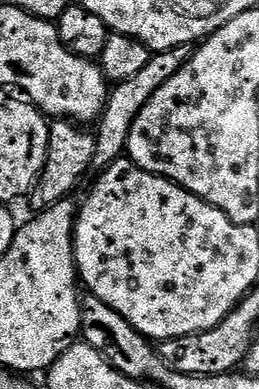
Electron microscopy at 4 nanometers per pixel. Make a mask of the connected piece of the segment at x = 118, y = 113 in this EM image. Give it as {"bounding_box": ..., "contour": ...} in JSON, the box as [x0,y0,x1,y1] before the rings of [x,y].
{"bounding_box":[94,45,193,170],"contour":[[[179,45],[161,53],[153,53],[150,63],[146,63],[146,67],[142,67],[142,71],[138,71],[138,75],[134,75],[134,79],[119,82],[109,92],[108,101],[104,104],[104,112],[100,114],[98,124],[94,129],[96,134],[94,165],[97,170],[106,170],[115,161],[119,161],[125,156],[130,139],[130,127],[134,127],[134,119],[138,119],[138,111],[142,111],[142,107],[146,107],[146,103],[150,103],[154,91],[158,91],[158,87],[162,87],[162,83],[170,80],[191,59],[192,54],[193,50],[186,45]]]}

